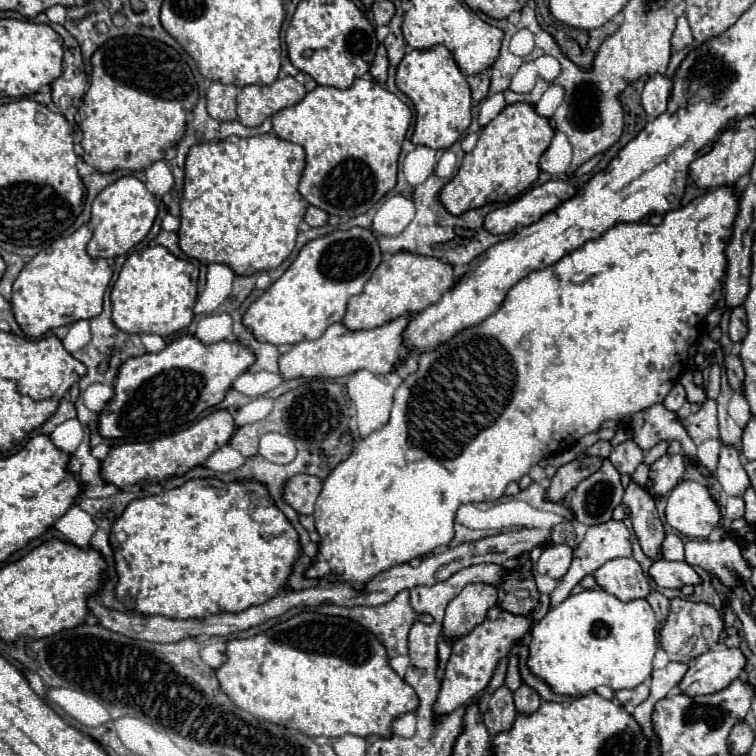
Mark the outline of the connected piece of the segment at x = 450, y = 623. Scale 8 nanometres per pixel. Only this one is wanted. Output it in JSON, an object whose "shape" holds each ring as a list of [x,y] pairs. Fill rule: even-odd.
{"shape":[[[486,583],[466,585],[446,607],[444,637],[464,637],[480,625],[490,607],[496,605],[496,587]]]}

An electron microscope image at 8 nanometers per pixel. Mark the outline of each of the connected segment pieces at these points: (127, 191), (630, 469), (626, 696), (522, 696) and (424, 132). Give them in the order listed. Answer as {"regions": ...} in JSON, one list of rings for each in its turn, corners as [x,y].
{"regions":[[[[132,175],[120,177],[118,181],[108,185],[92,203],[88,227],[92,229],[94,235],[88,243],[88,255],[108,259],[128,253],[134,245],[138,245],[148,235],[156,219],[156,213],[158,213],[156,197],[146,189],[146,185]]],[[[624,441],[618,447],[614,447],[614,451],[610,453],[608,459],[612,461],[612,465],[620,471],[620,474],[631,475],[642,463],[644,451],[634,441]]],[[[644,683],[638,685],[638,687],[634,687],[634,689],[616,691],[616,699],[618,699],[624,707],[628,707],[628,709],[634,709],[636,705],[640,705],[648,695],[650,695],[650,689],[648,689]]],[[[522,685],[516,693],[514,693],[514,703],[520,715],[532,715],[540,709],[540,697],[534,689]]],[[[434,45],[424,51],[408,51],[398,65],[396,85],[416,109],[416,127],[410,139],[414,145],[426,145],[436,151],[448,149],[466,133],[472,111],[470,87],[444,45]]]]}

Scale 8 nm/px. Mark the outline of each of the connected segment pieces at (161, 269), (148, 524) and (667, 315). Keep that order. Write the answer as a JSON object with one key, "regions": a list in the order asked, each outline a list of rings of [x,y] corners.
{"regions":[[[[154,245],[130,253],[112,287],[112,321],[126,333],[156,333],[168,337],[190,325],[194,317],[198,269],[188,259],[178,259],[166,247]]],[[[192,479],[192,481],[184,483],[182,487],[170,489],[162,495],[152,495],[152,497],[132,501],[124,509],[120,519],[114,523],[114,527],[110,531],[110,545],[114,549],[114,563],[116,563],[116,573],[118,573],[116,599],[124,601],[124,597],[126,597],[126,603],[132,603],[136,607],[136,613],[140,613],[140,615],[162,615],[162,617],[170,617],[170,619],[204,619],[204,617],[220,615],[220,613],[240,613],[248,607],[266,603],[268,599],[278,595],[282,591],[282,587],[286,585],[286,579],[292,571],[292,563],[296,561],[298,551],[300,551],[298,533],[294,531],[290,521],[284,517],[284,513],[280,513],[276,509],[274,501],[268,495],[268,489],[262,483],[250,481],[250,483],[228,483],[226,485],[218,479]]],[[[724,185],[710,189],[706,195],[696,197],[686,207],[668,211],[664,215],[664,223],[656,227],[648,223],[644,225],[618,223],[612,229],[608,229],[600,239],[588,241],[584,247],[568,253],[558,263],[526,275],[520,283],[516,283],[508,291],[500,309],[480,325],[460,331],[456,337],[452,337],[432,353],[422,353],[418,359],[418,371],[406,377],[404,383],[394,393],[394,407],[390,421],[382,429],[368,435],[366,439],[354,443],[352,455],[346,461],[342,461],[324,481],[314,511],[316,531],[320,535],[320,541],[312,565],[306,569],[306,577],[326,579],[328,583],[334,583],[338,579],[338,583],[350,583],[354,589],[362,591],[362,587],[366,587],[366,583],[374,579],[378,573],[394,565],[402,565],[416,557],[422,557],[424,553],[434,551],[436,547],[446,547],[454,537],[454,515],[460,505],[500,499],[510,481],[520,481],[520,477],[526,475],[530,467],[540,459],[544,459],[546,455],[550,457],[558,451],[574,447],[574,443],[580,437],[598,431],[600,425],[608,419],[620,421],[624,417],[630,417],[638,411],[652,407],[654,403],[662,403],[664,397],[674,387],[674,381],[678,381],[680,375],[686,371],[688,347],[692,345],[692,341],[696,341],[700,323],[704,323],[706,315],[722,295],[722,281],[726,277],[726,267],[728,267],[726,247],[730,243],[734,219],[738,215],[738,203],[740,195],[736,193],[736,189]]]]}

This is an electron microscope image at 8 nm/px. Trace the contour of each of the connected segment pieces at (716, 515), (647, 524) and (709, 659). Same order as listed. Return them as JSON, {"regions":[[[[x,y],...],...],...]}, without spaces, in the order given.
{"regions":[[[[682,481],[668,495],[666,523],[686,537],[708,539],[720,523],[720,505],[706,485]]],[[[634,481],[628,485],[626,493],[624,493],[624,503],[630,507],[632,511],[632,525],[634,525],[634,533],[640,541],[640,547],[644,551],[644,555],[652,561],[662,559],[660,553],[660,545],[666,539],[666,529],[656,513],[656,505],[654,505],[654,497],[646,493],[644,487],[638,487]]],[[[740,649],[706,651],[706,655],[694,659],[694,665],[690,665],[684,675],[680,689],[690,697],[718,693],[742,675],[746,663],[748,661]]]]}

